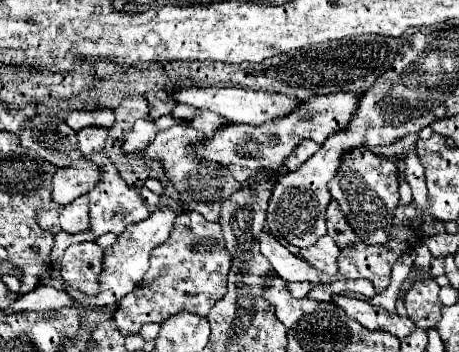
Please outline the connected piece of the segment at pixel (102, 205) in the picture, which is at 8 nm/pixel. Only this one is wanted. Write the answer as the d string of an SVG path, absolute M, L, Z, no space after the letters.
M100 151L100 153L92 153L90 157L102 167L102 179L100 179L100 185L96 185L96 189L90 191L90 231L86 231L86 233L78 233L78 235L70 235L70 239L68 239L68 235L66 235L64 231L60 231L60 233L56 235L56 239L54 239L54 249L52 249L52 253L50 253L52 261L60 261L62 251L64 251L66 247L74 245L74 243L96 241L96 239L98 239L100 235L104 235L106 231L114 231L114 233L120 235L120 233L126 231L128 225L132 225L132 223L140 223L140 221L144 221L146 217L150 217L150 213L152 213L152 211L144 205L144 201L140 199L140 195L138 195L134 189L130 189L130 185L120 177L118 169L116 169L114 163L106 157L104 151Z

